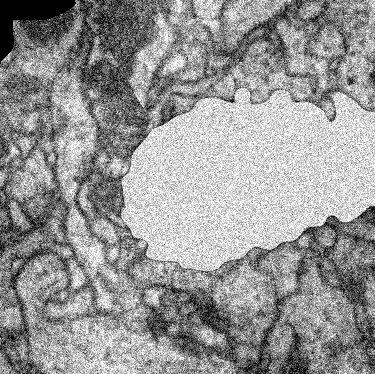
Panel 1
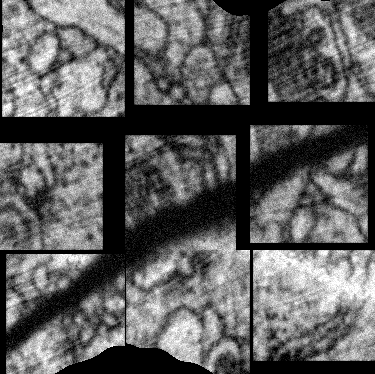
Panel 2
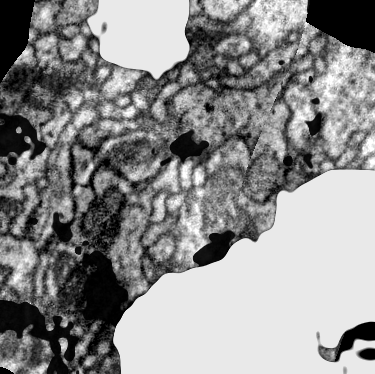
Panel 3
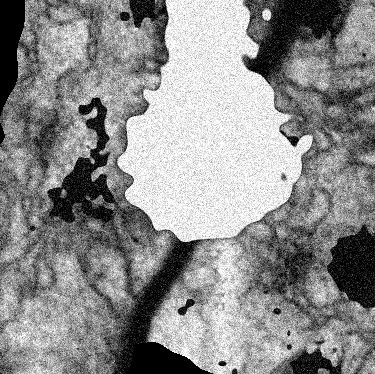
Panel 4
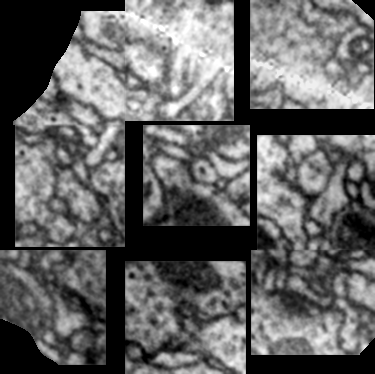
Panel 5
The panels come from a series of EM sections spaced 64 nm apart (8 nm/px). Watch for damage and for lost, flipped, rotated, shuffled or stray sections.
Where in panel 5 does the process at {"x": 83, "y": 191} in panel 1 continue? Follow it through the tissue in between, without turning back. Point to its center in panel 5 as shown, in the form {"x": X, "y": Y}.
{"x": 299, "y": 144}

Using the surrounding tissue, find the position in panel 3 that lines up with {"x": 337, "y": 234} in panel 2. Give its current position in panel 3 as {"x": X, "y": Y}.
{"x": 59, "y": 62}

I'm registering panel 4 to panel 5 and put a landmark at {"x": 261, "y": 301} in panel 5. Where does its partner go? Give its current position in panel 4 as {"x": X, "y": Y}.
{"x": 140, "y": 36}

